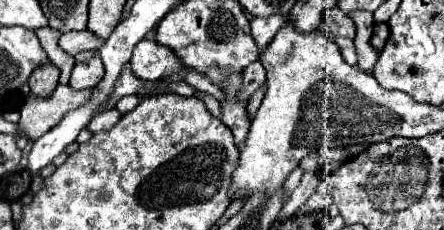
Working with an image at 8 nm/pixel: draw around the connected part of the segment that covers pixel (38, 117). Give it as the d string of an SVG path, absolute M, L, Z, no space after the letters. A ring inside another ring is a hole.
M59 84L59 88L49 98L37 98L29 94L21 108L21 120L19 120L21 136L37 140L53 126L57 126L67 112L87 104L91 94L93 88L75 90L69 84Z

